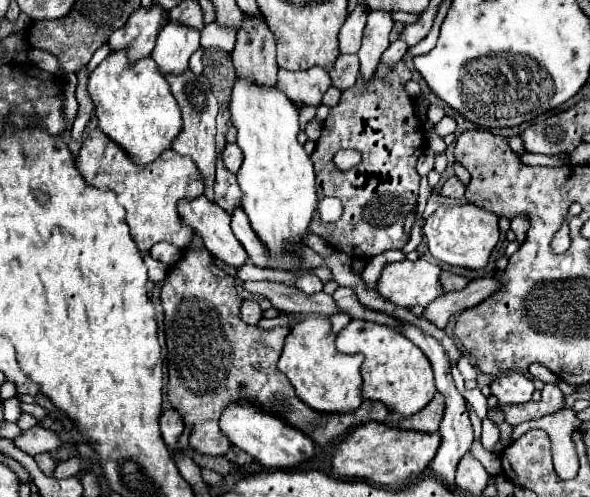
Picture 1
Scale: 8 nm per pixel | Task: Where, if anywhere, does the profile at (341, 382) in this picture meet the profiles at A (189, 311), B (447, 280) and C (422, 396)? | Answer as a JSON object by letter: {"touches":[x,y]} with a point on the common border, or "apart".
{"A":{"touches":[296,392]},"B":"apart","C":{"touches":[360,364]}}

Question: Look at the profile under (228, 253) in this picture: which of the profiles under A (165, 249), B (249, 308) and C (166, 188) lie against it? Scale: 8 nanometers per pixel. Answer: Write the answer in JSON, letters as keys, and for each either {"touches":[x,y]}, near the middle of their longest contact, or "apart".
{"A":"apart","B":"apart","C":{"touches":[179,212]}}

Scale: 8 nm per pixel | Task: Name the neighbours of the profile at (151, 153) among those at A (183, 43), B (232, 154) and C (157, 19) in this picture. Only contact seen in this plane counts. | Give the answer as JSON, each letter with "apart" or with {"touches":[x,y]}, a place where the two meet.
{"A":{"touches":[157,66]},"B":"apart","C":{"touches":[128,56]}}

